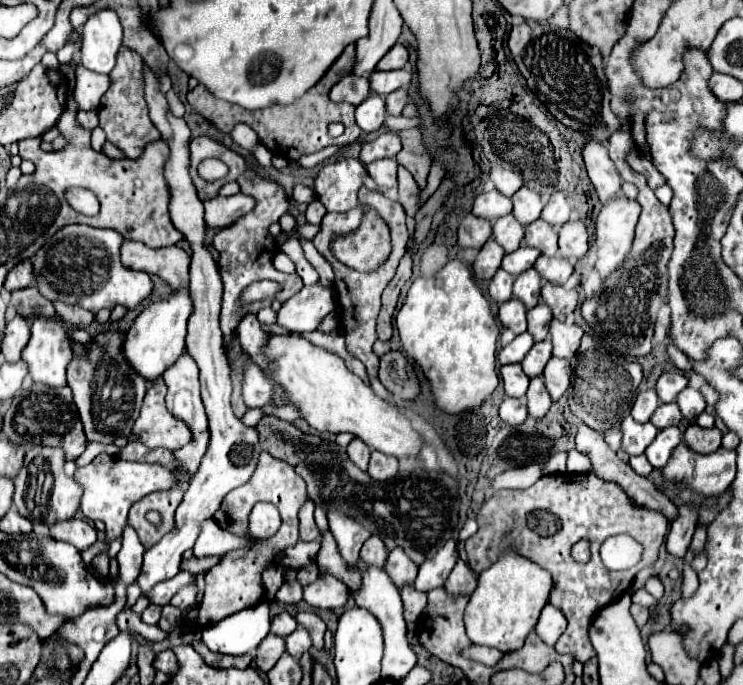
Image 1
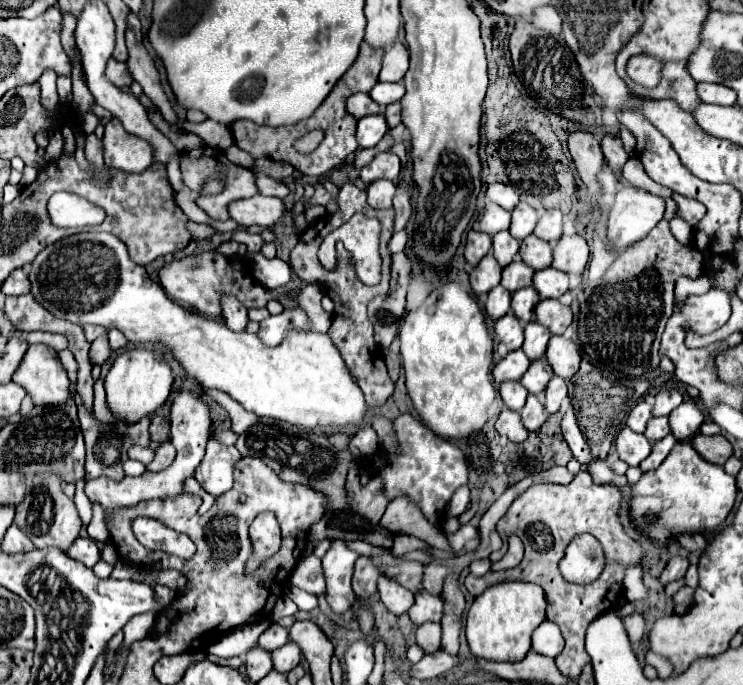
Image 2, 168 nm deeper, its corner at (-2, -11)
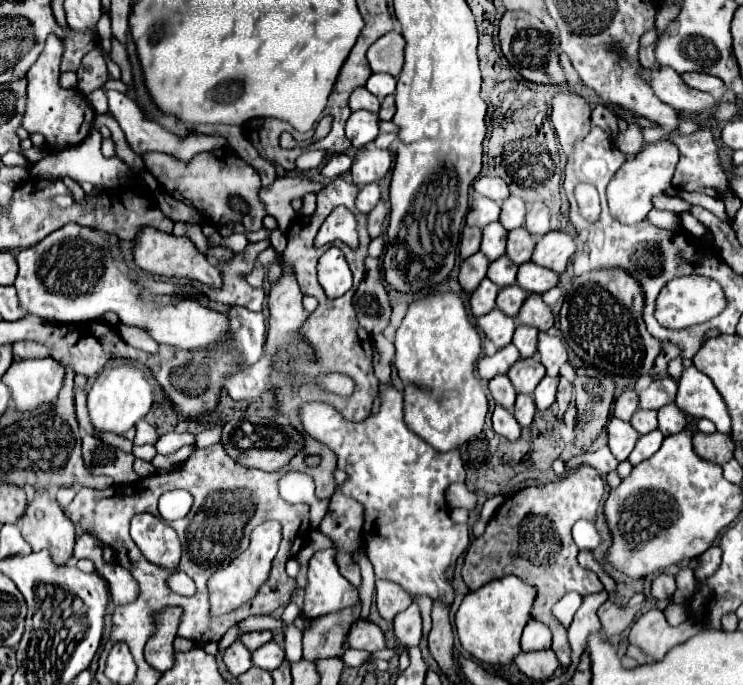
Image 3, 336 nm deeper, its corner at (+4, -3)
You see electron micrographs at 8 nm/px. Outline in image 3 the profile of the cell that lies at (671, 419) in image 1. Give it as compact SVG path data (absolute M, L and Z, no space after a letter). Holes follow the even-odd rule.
M638 410L638 412L634 412L630 424L638 430L638 434L648 434L648 432L656 430L658 428L656 410Z

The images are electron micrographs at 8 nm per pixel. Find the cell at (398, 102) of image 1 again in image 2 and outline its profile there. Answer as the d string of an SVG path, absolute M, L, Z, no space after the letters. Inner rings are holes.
M394 102L394 104L390 104L388 108L386 108L386 122L388 122L388 126L390 128L394 128L394 126L398 126L400 122L402 122L402 118L400 118L400 112L402 112L402 106L400 106L400 102Z

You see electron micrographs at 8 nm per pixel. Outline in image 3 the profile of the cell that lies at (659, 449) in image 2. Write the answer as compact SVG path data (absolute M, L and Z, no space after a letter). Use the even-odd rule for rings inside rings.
M654 430L654 432L650 432L650 434L640 436L638 442L636 442L636 448L632 450L632 454L630 454L630 458L628 458L628 460L632 462L632 466L640 464L642 460L646 460L646 458L650 458L654 452L658 452L658 448L662 446L662 440L664 440L664 434L662 434L660 430Z

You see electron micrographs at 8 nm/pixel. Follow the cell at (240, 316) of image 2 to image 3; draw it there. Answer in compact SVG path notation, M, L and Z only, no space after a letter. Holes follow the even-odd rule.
M144 228L140 238L136 240L134 262L142 270L148 270L152 274L160 274L160 276L188 276L192 280L202 282L208 288L222 288L222 274L220 274L220 270L214 264L210 264L204 258L204 254L200 254L196 250L196 246L192 242L188 242L188 238L166 236L162 232L154 232L154 228Z

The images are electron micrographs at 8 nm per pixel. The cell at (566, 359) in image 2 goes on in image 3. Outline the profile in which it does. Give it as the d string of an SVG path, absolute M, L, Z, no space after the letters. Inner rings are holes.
M540 332L538 336L538 354L540 354L540 362L544 364L548 376L558 376L560 368L568 362L568 352L562 340L546 332Z

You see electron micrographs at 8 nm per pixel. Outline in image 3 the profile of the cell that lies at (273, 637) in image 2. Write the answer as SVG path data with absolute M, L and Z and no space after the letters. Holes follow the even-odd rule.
M260 630L260 632L246 632L242 638L240 638L252 652L260 646L264 646L266 642L272 640L272 632L270 630Z

